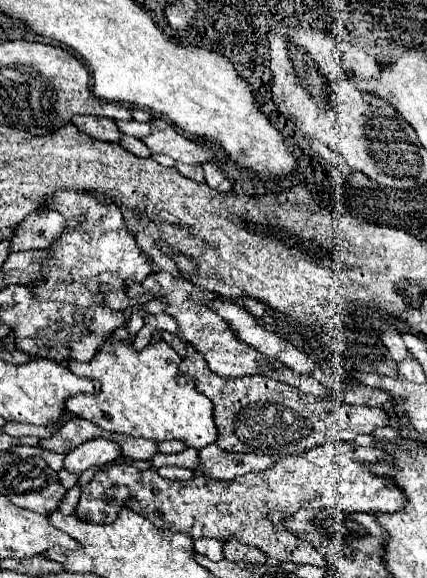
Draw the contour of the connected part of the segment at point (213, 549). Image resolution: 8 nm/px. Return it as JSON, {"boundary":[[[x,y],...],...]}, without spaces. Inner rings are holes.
{"boundary":[[[196,539],[196,541],[194,541],[196,553],[206,555],[206,557],[212,559],[212,561],[222,561],[222,559],[224,559],[222,547],[224,547],[224,543],[218,541],[218,539]]]}

